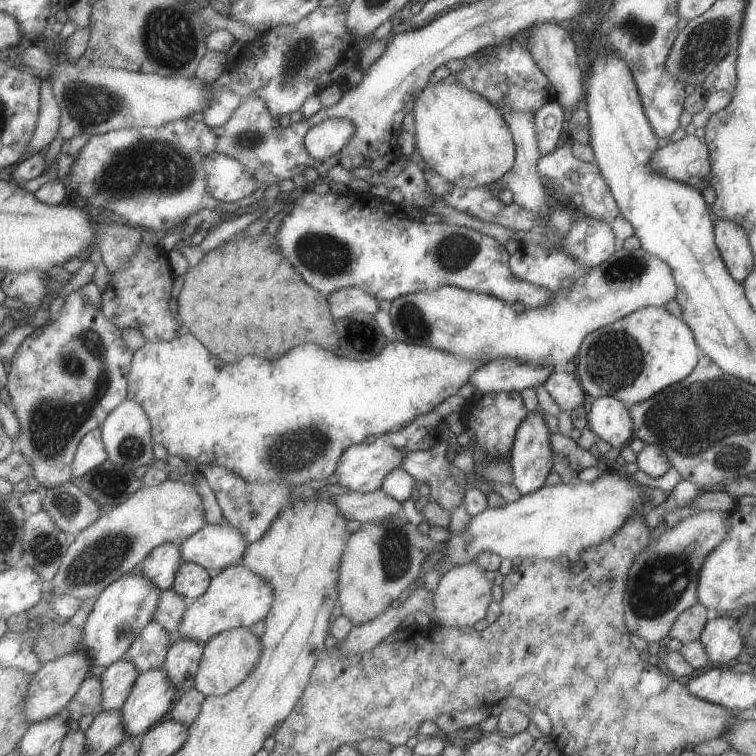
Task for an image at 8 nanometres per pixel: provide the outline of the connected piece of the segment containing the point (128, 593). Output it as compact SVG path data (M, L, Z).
M142 568L134 573L122 576L105 590L85 623L86 640L84 649L90 654L96 666L112 666L114 663L127 658L130 648L138 640L140 634L155 621L156 612L160 606L164 590L156 586L154 580L144 574Z

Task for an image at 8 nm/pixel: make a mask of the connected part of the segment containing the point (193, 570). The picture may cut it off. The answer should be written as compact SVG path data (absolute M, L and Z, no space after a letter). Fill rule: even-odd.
M185 562L178 572L175 589L182 596L186 596L188 600L193 601L204 596L210 590L212 581L212 574L206 566L196 562Z

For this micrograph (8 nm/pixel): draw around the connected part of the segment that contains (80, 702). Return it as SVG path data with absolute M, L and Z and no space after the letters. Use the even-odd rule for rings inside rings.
M94 675L84 682L82 690L80 690L78 696L72 702L72 706L70 706L70 712L72 712L74 723L77 723L88 714L96 717L105 710L104 680L102 680L102 677Z

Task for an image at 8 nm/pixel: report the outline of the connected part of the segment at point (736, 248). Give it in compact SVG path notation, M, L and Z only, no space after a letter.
M718 214L711 216L714 221L715 243L734 280L743 283L755 268L753 250L746 230L740 224L720 218Z

